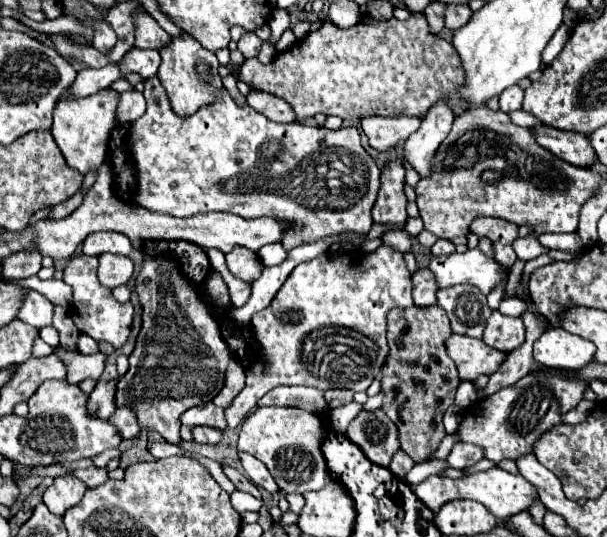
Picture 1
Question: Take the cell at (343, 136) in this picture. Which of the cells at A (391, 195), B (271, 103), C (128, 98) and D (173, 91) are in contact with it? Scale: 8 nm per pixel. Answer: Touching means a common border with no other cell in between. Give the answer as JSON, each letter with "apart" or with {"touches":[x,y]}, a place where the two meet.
{"A":{"touches":[376,197]},"B":{"touches":[267,117]},"C":{"touches":[145,109]},"D":{"touches":[171,105]}}

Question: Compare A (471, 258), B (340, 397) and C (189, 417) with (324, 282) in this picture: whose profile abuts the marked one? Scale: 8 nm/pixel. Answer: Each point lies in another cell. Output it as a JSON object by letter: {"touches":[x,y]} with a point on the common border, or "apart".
{"A":"apart","B":{"touches":[340,387]},"C":{"touches":[225,418]}}

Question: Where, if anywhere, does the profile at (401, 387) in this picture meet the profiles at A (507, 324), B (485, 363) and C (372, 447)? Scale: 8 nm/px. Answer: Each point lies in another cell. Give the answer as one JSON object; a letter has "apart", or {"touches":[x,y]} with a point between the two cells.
{"A":"apart","B":{"touches":[451,359]},"C":{"touches":[393,424]}}

